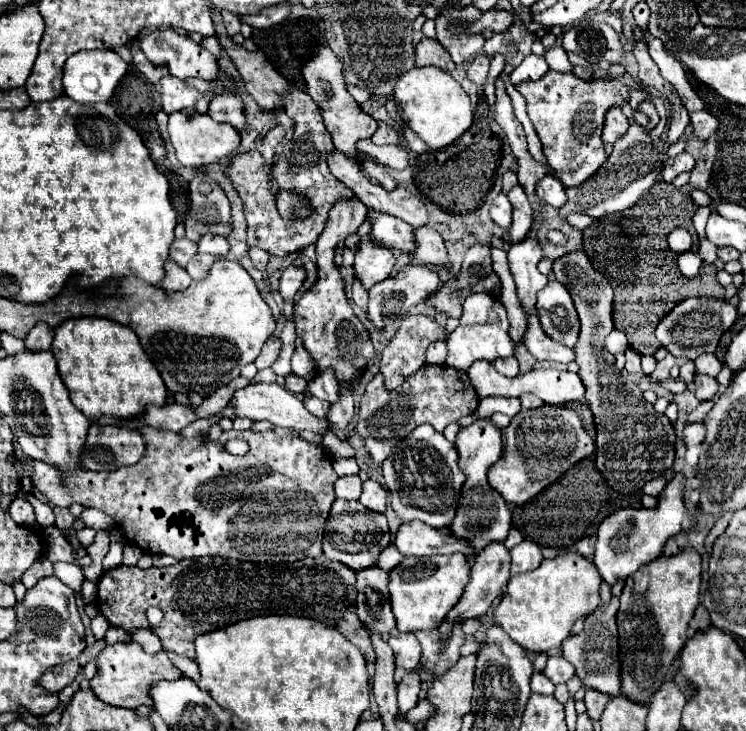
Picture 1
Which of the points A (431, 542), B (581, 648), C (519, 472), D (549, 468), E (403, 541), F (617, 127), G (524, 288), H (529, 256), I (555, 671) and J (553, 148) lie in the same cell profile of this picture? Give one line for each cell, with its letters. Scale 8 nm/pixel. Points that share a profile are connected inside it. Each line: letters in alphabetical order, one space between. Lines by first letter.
A E
B
C D
F
G H
I
J

